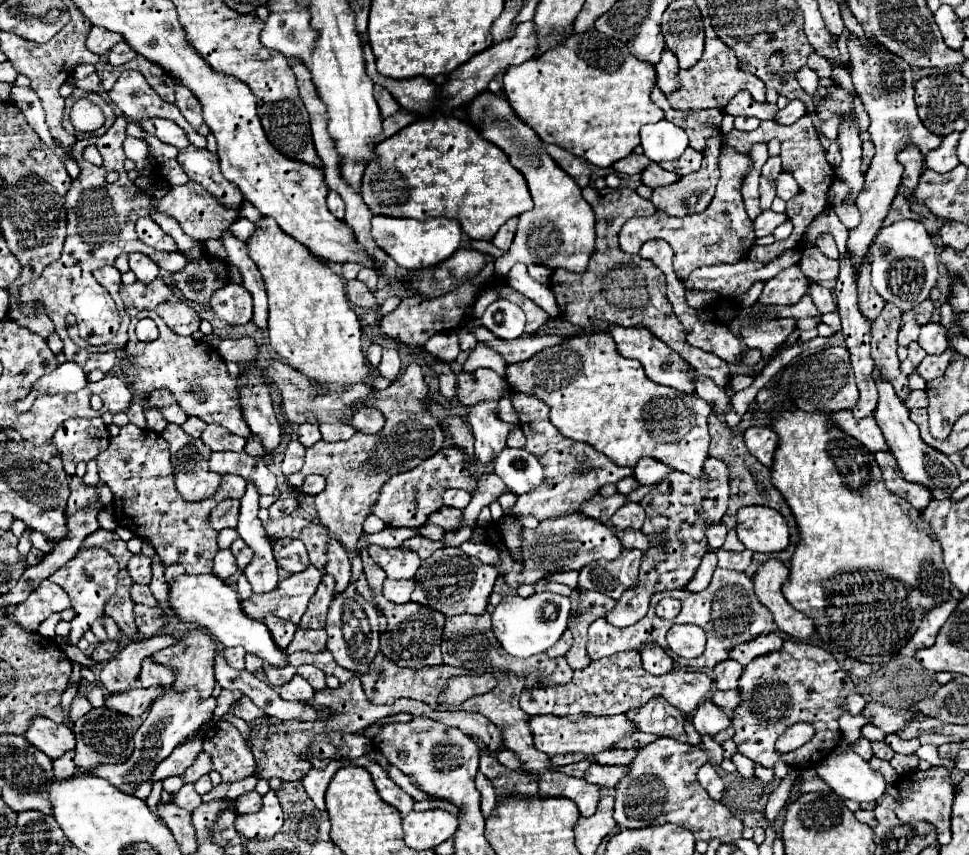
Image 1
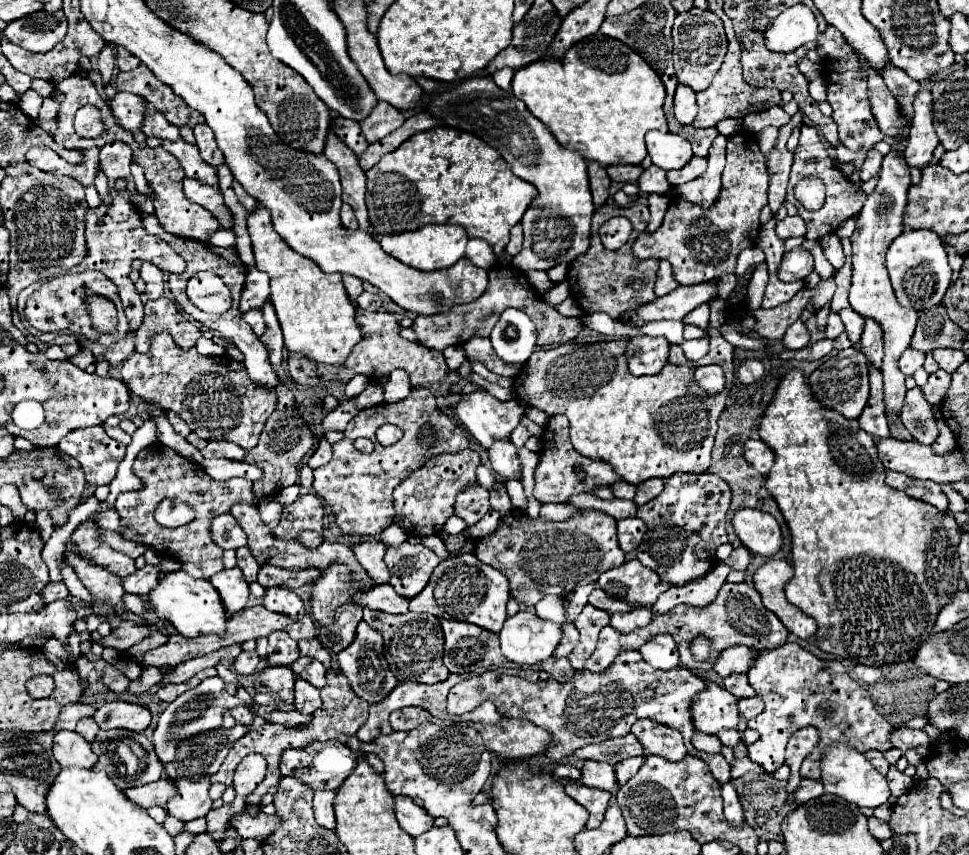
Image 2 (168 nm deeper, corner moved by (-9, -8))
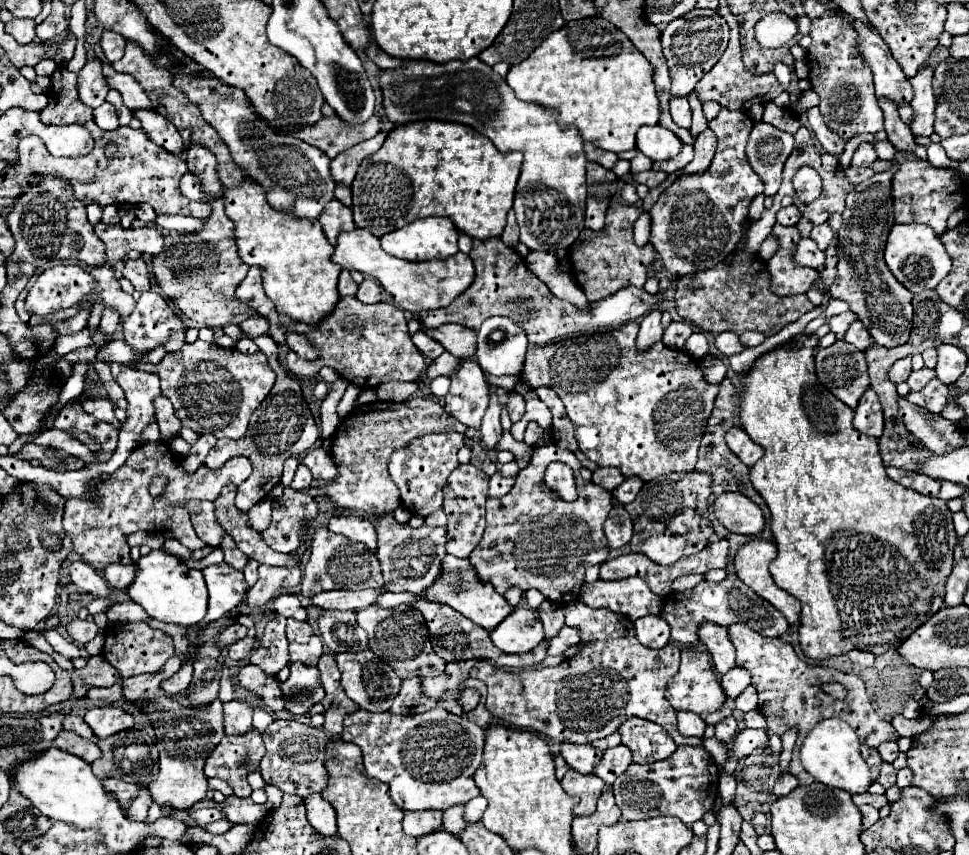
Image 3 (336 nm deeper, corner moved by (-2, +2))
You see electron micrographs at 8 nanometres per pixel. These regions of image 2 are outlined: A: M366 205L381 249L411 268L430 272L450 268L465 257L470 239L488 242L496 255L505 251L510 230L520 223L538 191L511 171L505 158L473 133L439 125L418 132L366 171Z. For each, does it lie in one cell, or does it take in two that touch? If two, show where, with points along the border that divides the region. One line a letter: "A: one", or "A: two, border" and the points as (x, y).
A: two, border (377, 236), (384, 233), (417, 229), (429, 223), (451, 223), (460, 225), (469, 239)

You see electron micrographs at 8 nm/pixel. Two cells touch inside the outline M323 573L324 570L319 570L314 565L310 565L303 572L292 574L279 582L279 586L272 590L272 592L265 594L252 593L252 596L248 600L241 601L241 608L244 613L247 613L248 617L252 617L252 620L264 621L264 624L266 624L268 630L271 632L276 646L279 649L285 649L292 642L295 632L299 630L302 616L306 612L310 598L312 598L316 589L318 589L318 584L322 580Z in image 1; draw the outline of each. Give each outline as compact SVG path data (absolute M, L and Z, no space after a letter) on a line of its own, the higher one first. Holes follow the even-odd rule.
M310 565L308 569L304 569L303 572L292 574L285 580L279 582L279 586L267 592L265 594L253 594L248 600L241 601L241 608L244 613L247 613L248 617L252 617L252 620L263 621L267 615L274 615L282 620L288 620L288 622L295 624L299 627L302 616L306 612L307 605L318 589L318 584L322 580L324 570L319 570Z
M267 615L263 621L271 632L272 638L279 649L285 649L290 645L295 632L299 630L299 627L296 627L295 624L288 622L288 620L277 618L274 615Z

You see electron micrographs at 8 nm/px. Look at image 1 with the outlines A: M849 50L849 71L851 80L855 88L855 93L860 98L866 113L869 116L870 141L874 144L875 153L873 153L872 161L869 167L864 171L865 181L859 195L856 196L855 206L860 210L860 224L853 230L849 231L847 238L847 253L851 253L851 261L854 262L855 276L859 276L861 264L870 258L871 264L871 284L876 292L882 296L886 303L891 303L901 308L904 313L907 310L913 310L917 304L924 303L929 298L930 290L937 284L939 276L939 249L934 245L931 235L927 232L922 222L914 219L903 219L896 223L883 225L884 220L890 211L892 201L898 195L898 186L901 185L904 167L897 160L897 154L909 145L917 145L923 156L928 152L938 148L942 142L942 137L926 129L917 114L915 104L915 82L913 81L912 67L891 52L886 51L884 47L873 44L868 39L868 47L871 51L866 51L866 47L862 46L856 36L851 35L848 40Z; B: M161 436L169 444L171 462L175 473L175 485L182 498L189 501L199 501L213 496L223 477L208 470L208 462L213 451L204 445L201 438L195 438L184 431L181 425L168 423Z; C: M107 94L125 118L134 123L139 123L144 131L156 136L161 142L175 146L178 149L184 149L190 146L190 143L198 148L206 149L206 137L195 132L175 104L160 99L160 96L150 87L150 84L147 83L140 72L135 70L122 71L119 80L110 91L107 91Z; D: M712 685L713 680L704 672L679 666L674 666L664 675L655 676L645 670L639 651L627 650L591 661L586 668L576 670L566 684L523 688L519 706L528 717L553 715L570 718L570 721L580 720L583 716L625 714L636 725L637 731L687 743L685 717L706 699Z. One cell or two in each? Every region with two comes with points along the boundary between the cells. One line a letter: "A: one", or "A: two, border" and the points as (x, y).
A: two, border (883, 225), (877, 231), (874, 241), (870, 245), (870, 257)
B: one
C: two, border (138, 122), (151, 117), (169, 119), (185, 133), (191, 142)
D: two, border (624, 713), (628, 709), (643, 706), (653, 697), (660, 696), (677, 707), (685, 716)

